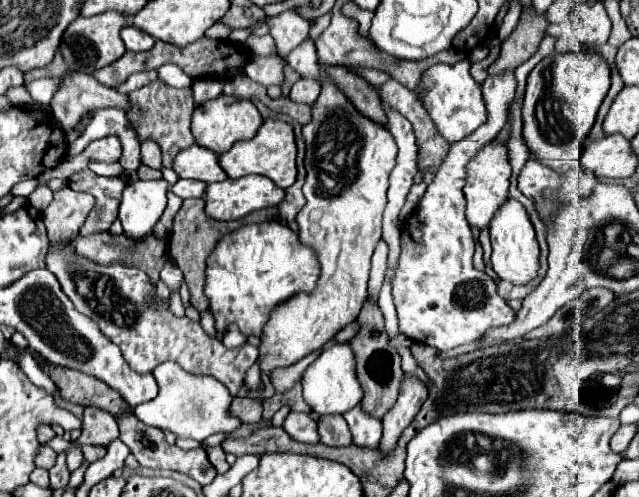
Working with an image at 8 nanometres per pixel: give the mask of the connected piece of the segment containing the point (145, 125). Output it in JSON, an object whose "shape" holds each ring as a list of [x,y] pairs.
{"shape":[[[156,79],[154,83],[130,93],[128,97],[132,97],[132,113],[128,113],[128,119],[134,123],[140,141],[146,137],[154,139],[162,147],[164,167],[172,167],[174,157],[194,143],[194,137],[190,133],[190,117],[196,109],[192,89],[174,89],[164,81]]]}

